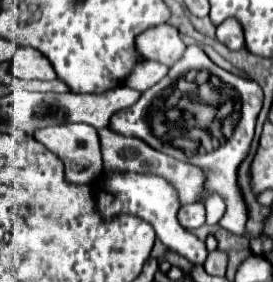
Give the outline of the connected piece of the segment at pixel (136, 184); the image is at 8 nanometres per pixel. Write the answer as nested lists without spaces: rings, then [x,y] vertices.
[[[115,174],[107,180],[97,178],[93,186],[95,186],[93,192],[95,192],[95,198],[97,198],[97,206],[99,206],[99,210],[105,218],[111,218],[111,216],[117,216],[117,214],[139,216],[155,228],[157,238],[165,246],[169,246],[177,254],[185,256],[193,264],[205,264],[205,258],[207,258],[205,242],[195,238],[191,232],[187,232],[177,222],[179,200],[177,200],[175,188],[167,180],[163,180],[159,176],[153,176],[153,174]]]

